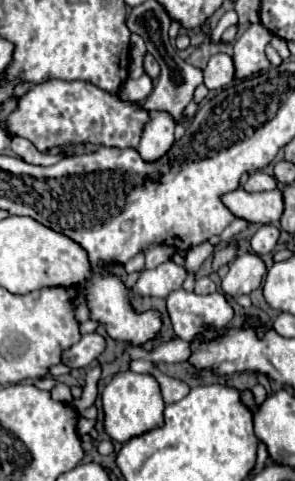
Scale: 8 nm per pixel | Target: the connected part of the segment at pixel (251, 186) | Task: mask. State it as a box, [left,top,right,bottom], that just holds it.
[243,172,277,192]

